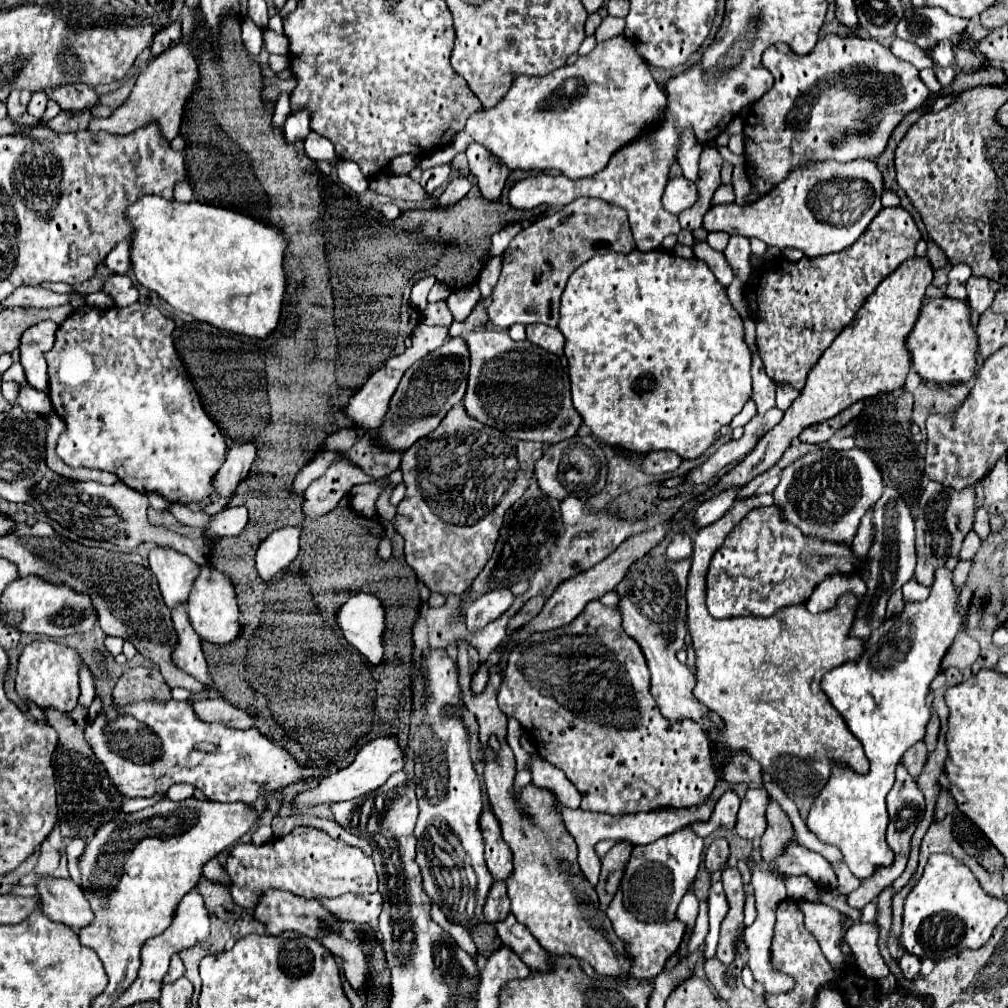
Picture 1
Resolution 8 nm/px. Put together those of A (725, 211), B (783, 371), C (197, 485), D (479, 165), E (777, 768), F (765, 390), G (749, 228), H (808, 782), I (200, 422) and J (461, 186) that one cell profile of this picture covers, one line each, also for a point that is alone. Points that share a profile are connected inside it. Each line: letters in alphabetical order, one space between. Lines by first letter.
A G
B
C I
D
E H
F
J

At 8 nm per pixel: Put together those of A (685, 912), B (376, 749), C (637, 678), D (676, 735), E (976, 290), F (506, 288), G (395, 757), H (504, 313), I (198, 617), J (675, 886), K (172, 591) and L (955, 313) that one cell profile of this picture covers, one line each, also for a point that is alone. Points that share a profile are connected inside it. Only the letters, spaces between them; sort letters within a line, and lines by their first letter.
A
B G
C D
E
F H
I
J
K
L

